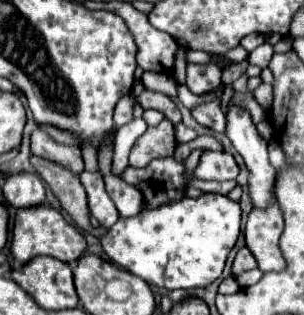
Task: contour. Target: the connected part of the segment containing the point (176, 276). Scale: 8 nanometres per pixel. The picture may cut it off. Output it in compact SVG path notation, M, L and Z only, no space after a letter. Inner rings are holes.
M204 193L196 199L176 199L134 217L118 219L102 237L104 253L122 269L164 289L206 287L220 277L230 249L240 235L240 205L226 195Z

